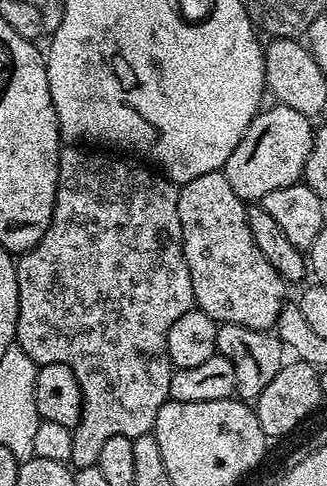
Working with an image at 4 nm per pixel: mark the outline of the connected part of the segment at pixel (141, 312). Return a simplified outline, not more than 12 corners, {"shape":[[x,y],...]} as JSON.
{"shape":[[77,144],[16,259],[71,463],[152,431],[195,306],[178,183]]}

